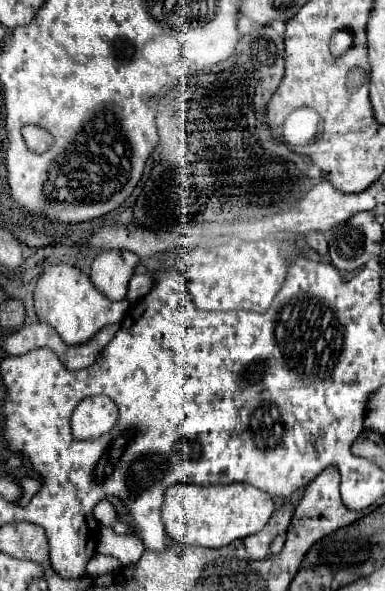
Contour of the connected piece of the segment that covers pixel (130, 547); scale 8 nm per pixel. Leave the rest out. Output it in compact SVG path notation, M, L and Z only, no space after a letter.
M103 528L97 542L97 552L117 558L123 566L131 566L143 556L145 544L139 536L119 536L113 532L113 528Z

